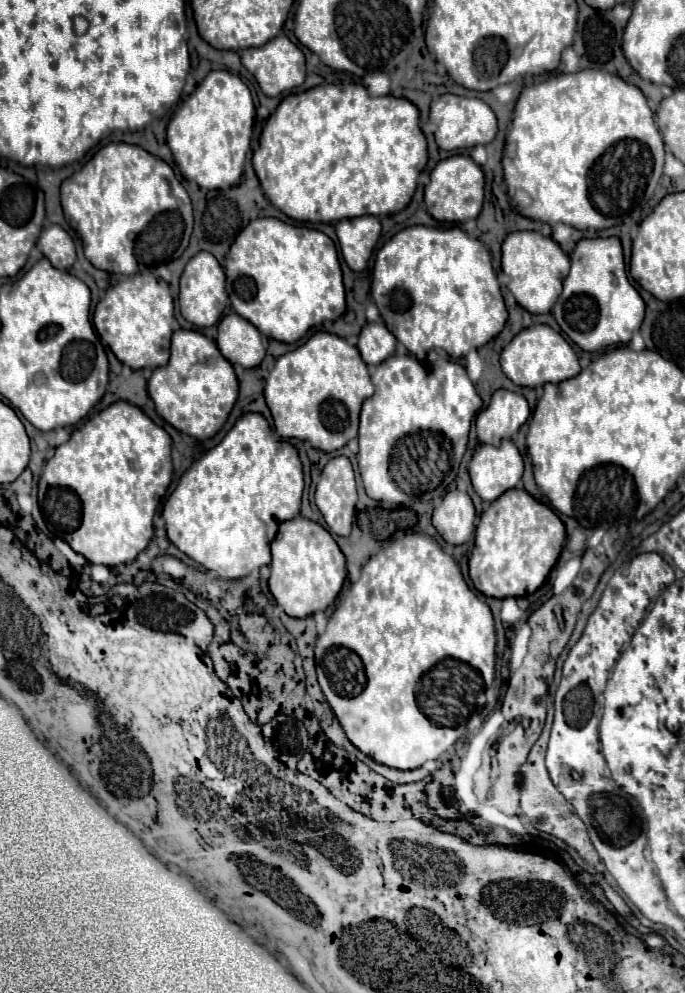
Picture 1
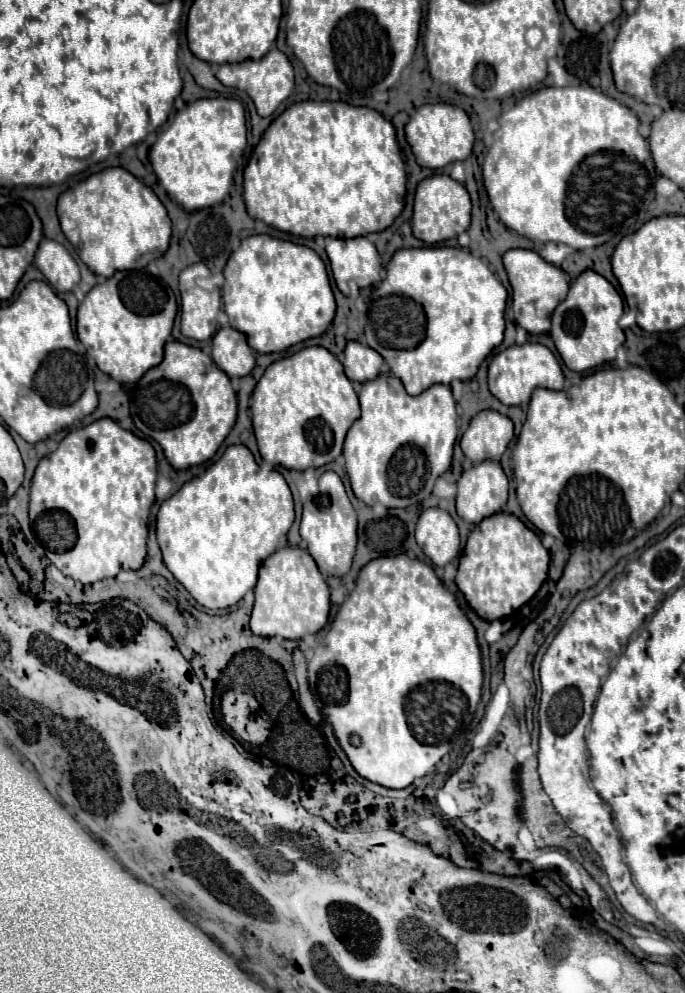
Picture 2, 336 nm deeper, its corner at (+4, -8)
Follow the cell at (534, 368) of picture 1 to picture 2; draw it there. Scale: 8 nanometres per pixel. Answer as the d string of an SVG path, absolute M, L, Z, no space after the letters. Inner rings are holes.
M526 342L522 346L510 346L498 352L488 366L488 386L492 396L496 396L506 406L522 406L530 402L530 394L534 388L562 390L564 374L556 360L556 356L542 344Z

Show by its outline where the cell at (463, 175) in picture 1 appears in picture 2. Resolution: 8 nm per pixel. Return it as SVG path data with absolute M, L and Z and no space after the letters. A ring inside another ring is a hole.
M436 174L418 184L412 214L412 234L426 242L436 244L462 234L470 226L470 196L466 188L446 174Z

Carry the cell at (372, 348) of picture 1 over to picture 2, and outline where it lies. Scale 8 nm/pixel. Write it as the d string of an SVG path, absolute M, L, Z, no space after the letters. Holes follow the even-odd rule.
M348 342L344 350L344 370L352 382L374 380L382 366L382 356L360 342Z

